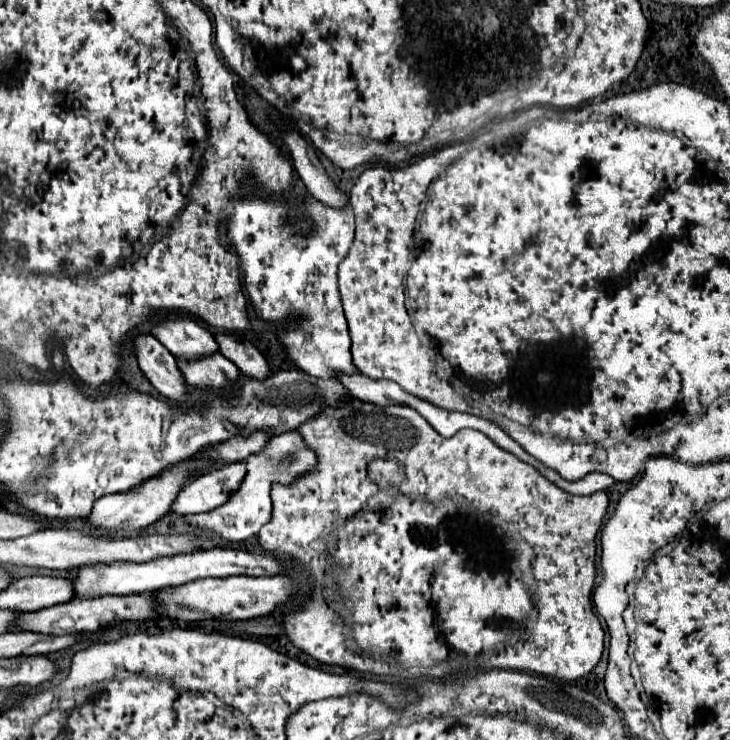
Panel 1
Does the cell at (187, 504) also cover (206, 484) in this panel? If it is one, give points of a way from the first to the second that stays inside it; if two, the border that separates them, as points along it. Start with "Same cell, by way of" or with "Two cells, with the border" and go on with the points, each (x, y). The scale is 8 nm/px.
Same cell, by way of (195, 493)

